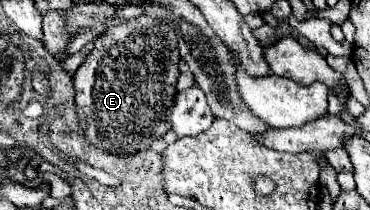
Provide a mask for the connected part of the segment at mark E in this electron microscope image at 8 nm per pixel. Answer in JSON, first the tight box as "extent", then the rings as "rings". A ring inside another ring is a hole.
{"extent":[73,16,179,156],"rings":[[[151,16],[125,20],[101,36],[73,76],[75,106],[85,138],[97,150],[127,156],[149,150],[153,140],[171,128],[171,106],[179,78],[179,48],[175,32]]]}

